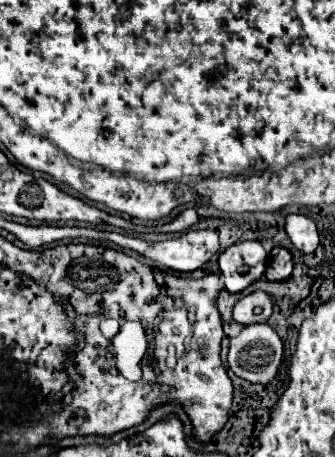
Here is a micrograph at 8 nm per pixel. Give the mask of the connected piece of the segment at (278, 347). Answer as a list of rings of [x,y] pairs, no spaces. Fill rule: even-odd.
[[[248,324],[248,326],[242,328],[242,332],[238,336],[230,338],[228,366],[242,380],[268,384],[278,374],[278,368],[280,368],[280,362],[282,362],[282,354],[284,354],[282,340],[268,324]]]

